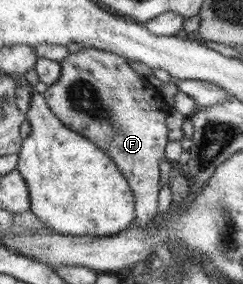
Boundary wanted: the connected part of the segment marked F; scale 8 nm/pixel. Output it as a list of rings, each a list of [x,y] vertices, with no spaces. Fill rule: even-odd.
[[[82,47],[78,52],[68,53],[59,64],[60,79],[45,91],[46,102],[67,127],[97,144],[117,163],[137,197],[136,226],[149,230],[158,214],[158,160],[164,158],[160,144],[168,144],[164,118],[173,108],[166,106],[156,88],[113,51]]]

